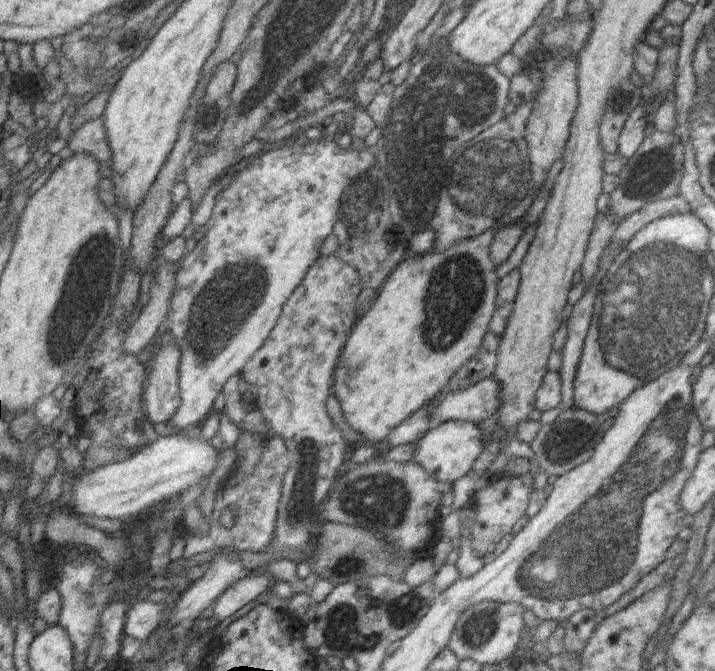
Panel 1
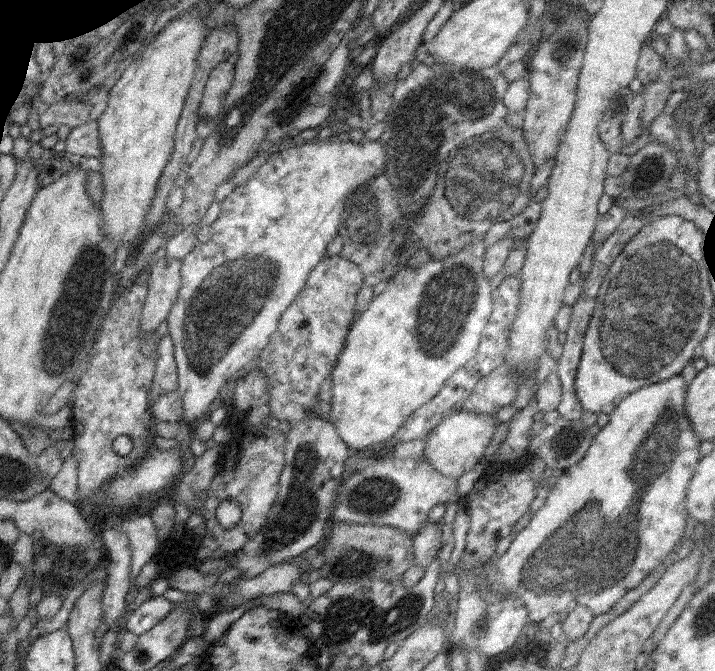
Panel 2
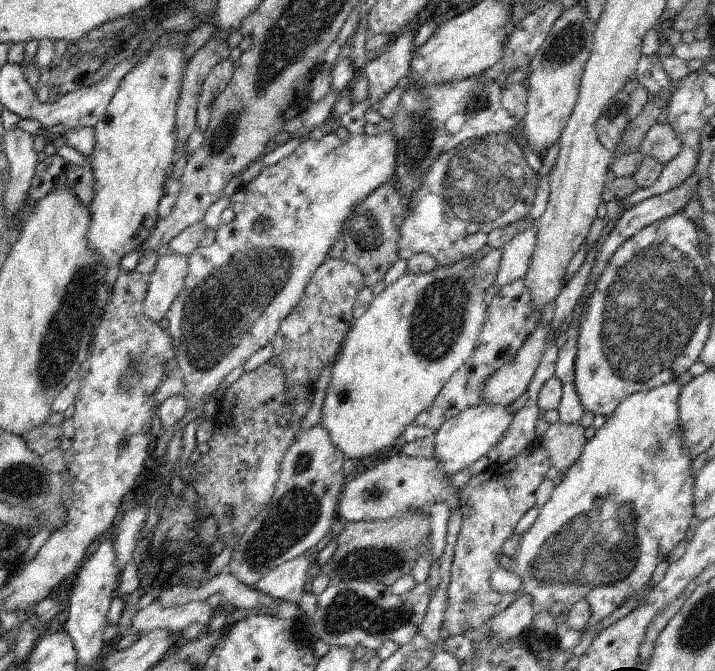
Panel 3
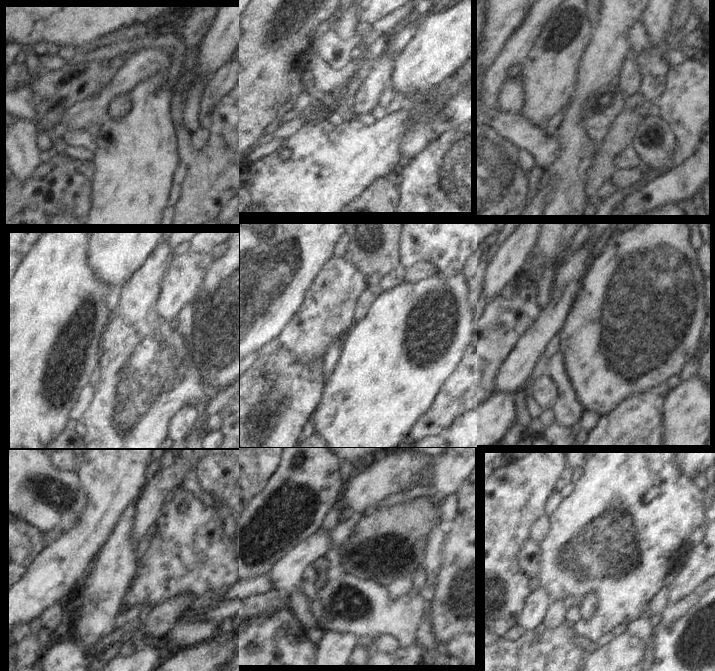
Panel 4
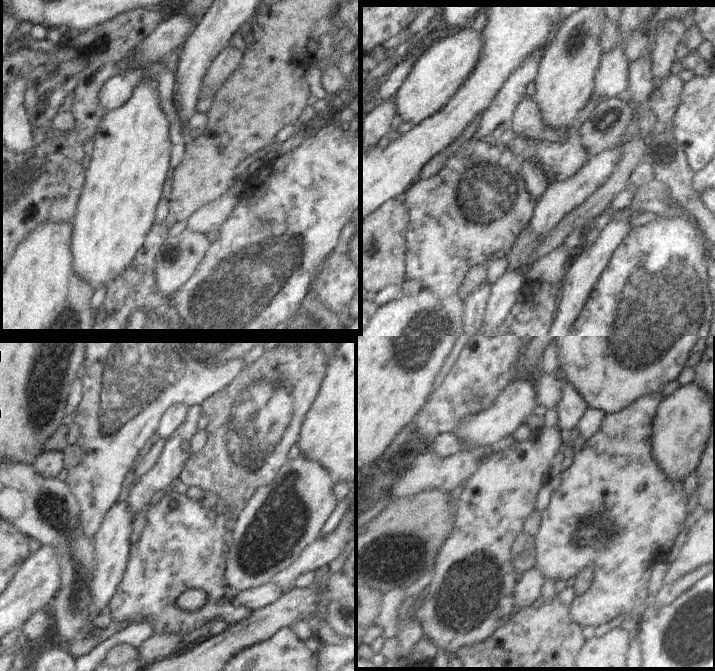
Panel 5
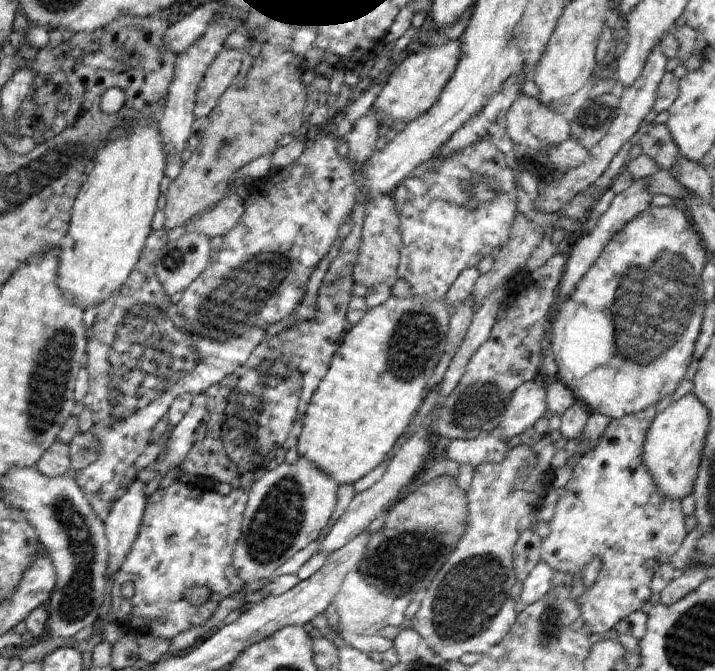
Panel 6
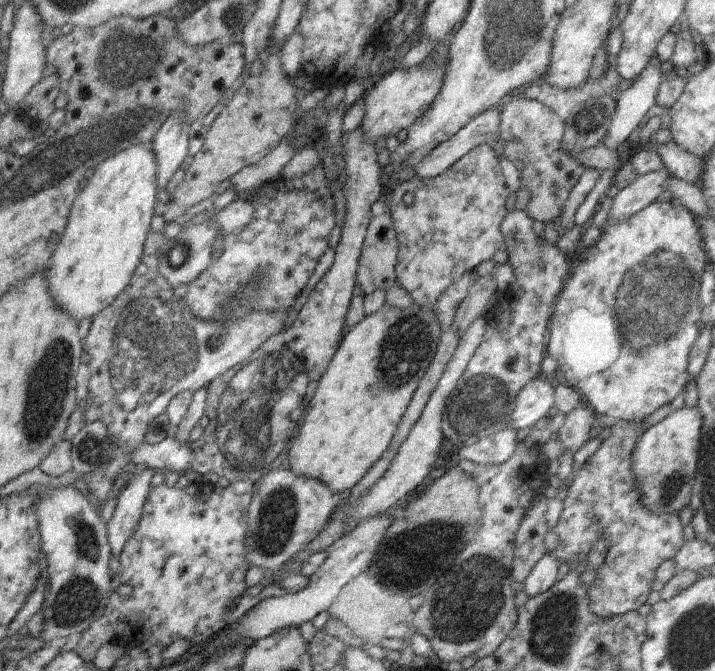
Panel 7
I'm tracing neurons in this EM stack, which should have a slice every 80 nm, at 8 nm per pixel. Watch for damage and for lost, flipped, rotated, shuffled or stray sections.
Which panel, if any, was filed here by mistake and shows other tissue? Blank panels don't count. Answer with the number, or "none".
none

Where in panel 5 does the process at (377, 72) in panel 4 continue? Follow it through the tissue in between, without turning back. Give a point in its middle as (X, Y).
(376, 124)

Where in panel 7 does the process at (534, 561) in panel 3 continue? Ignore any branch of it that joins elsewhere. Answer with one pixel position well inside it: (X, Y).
(603, 502)

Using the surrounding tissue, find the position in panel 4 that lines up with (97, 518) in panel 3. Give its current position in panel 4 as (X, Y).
(106, 520)

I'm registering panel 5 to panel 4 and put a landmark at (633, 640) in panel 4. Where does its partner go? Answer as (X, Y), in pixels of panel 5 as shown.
(623, 631)

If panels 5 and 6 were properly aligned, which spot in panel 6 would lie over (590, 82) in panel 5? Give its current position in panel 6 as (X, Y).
(585, 76)

